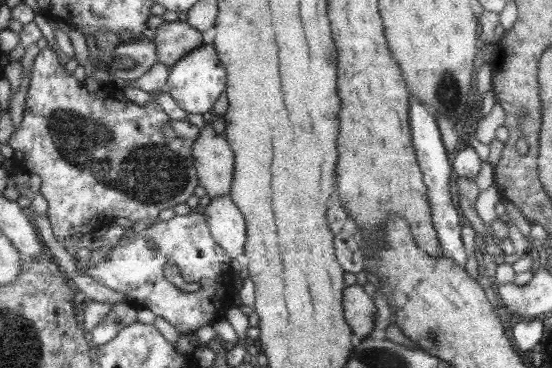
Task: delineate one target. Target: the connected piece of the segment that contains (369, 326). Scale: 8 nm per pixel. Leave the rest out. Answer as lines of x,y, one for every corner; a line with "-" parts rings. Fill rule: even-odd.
350,285
345,290
347,300
346,321
351,330
359,330
359,338
364,339
371,334
375,326
375,303
367,293
363,292
363,286

